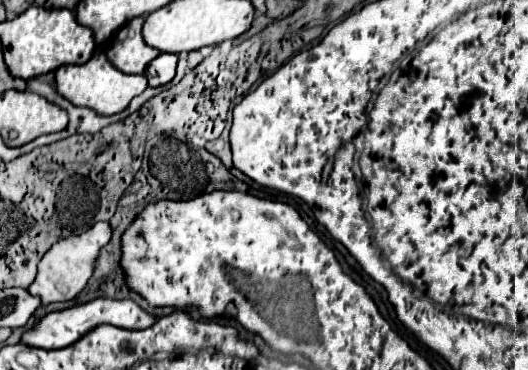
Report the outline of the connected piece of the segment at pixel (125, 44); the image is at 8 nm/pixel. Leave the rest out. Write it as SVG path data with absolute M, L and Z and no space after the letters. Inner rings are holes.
M137 16L129 24L125 24L117 34L105 56L109 56L111 64L127 74L143 74L145 66L157 58L161 52L147 46L141 34L145 18Z

